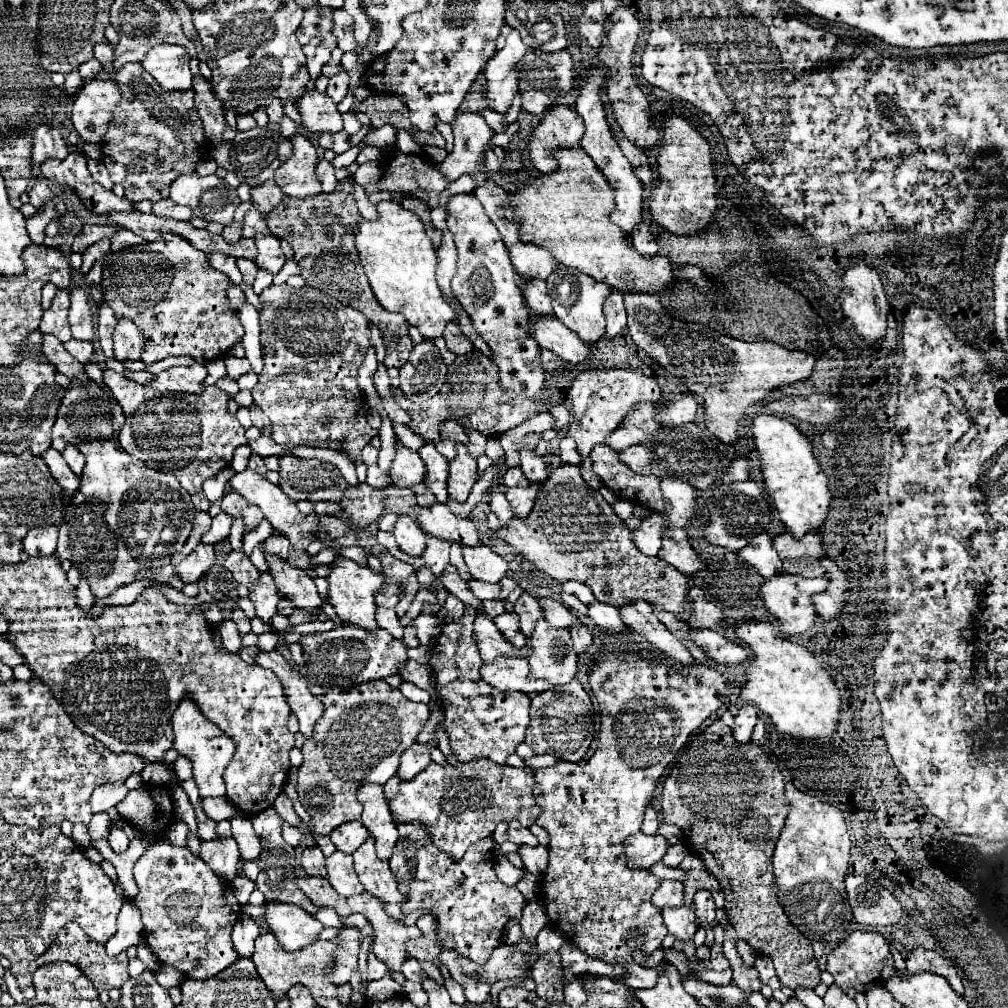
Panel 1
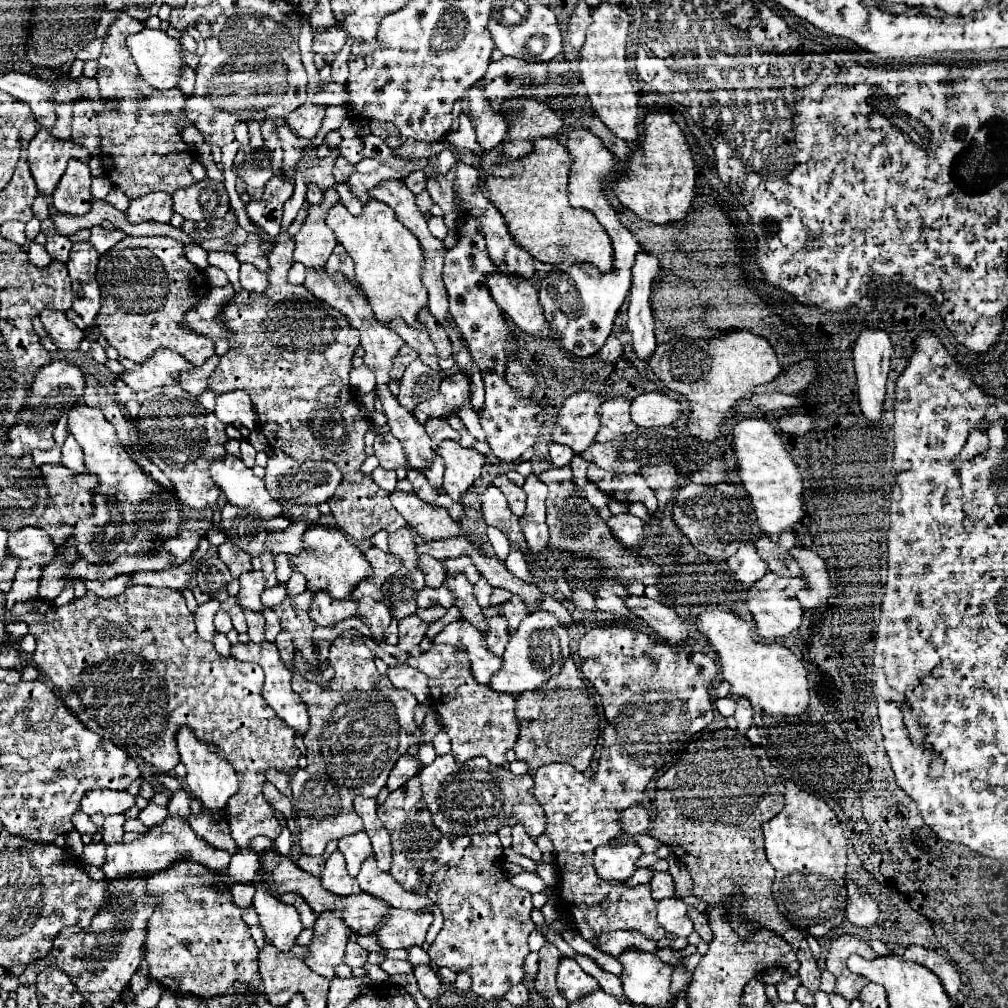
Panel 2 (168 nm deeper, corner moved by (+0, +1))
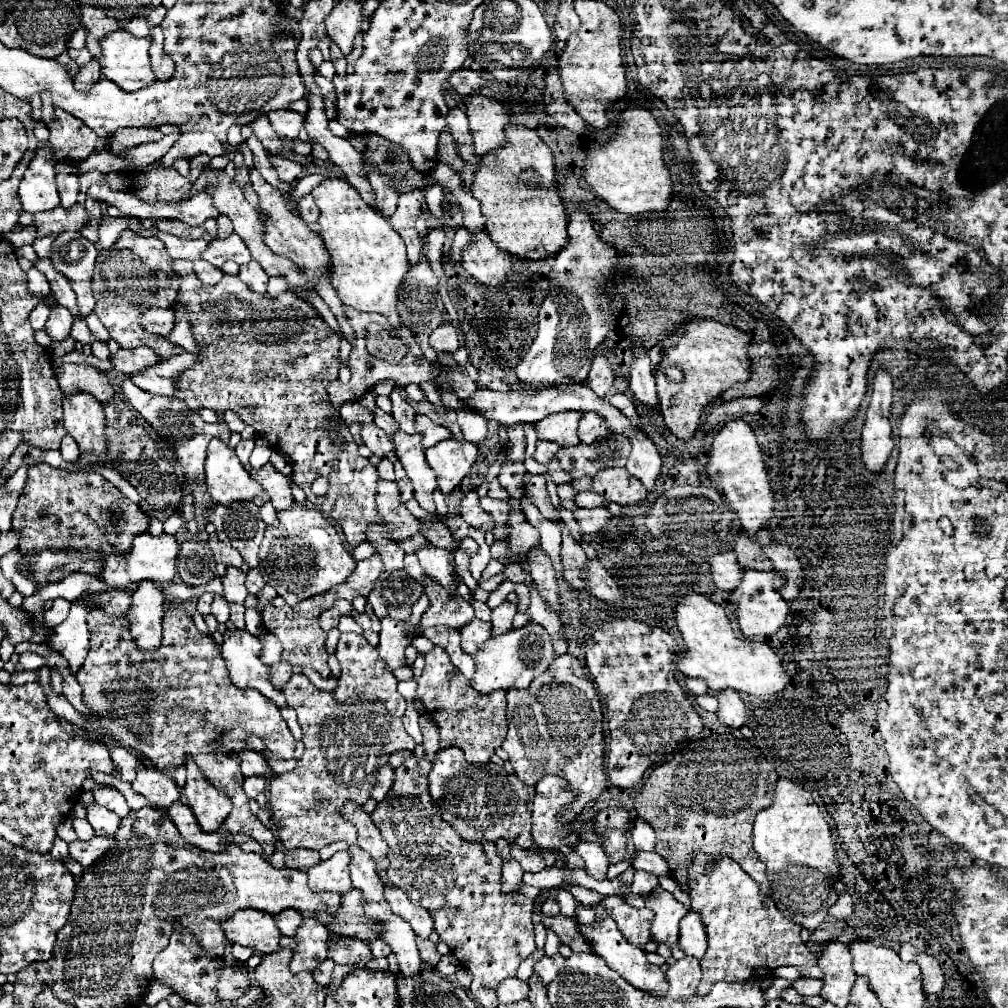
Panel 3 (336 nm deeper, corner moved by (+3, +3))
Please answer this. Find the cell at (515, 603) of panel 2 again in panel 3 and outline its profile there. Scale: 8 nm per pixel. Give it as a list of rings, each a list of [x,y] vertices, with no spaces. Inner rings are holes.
[[[502,602],[498,608],[492,610],[492,630],[494,634],[504,634],[512,628],[512,618],[516,614],[514,602]]]

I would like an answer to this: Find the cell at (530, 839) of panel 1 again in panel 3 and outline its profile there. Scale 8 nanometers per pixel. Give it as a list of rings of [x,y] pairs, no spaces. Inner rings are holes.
[[[512,844],[512,852],[510,852],[520,864],[524,870],[530,870],[530,872],[540,872],[546,868],[546,862],[540,854],[532,852],[532,850],[520,850],[516,844]]]

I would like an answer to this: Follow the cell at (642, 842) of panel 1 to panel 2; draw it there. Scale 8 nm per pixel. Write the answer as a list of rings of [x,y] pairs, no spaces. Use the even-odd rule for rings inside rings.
[[[635,844],[627,846],[599,846],[593,856],[593,866],[599,878],[623,882],[635,872],[635,860],[641,856],[641,848]]]

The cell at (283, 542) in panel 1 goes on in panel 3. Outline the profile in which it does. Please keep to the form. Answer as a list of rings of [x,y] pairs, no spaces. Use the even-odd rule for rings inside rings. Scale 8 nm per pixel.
[[[250,568],[248,570],[248,578],[246,578],[246,586],[248,586],[248,592],[250,594],[258,594],[262,588],[264,588],[264,578],[260,576],[260,570],[258,568]]]

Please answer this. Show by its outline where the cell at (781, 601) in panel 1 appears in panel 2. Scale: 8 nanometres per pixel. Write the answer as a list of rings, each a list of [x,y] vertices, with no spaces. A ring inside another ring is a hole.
[[[767,572],[763,578],[759,578],[751,588],[749,588],[749,612],[753,614],[755,620],[755,630],[761,638],[779,638],[779,636],[787,636],[793,630],[797,630],[797,626],[801,626],[803,620],[803,610],[795,598],[797,590],[805,588],[803,578],[783,578],[777,574]]]

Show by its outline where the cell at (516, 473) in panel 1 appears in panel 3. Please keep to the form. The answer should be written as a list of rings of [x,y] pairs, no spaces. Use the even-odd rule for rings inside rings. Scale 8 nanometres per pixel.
[[[482,496],[480,498],[480,506],[494,516],[494,522],[496,522],[496,530],[494,532],[496,532],[496,536],[504,534],[506,532],[506,520],[510,516],[508,500],[494,500],[490,496]]]

